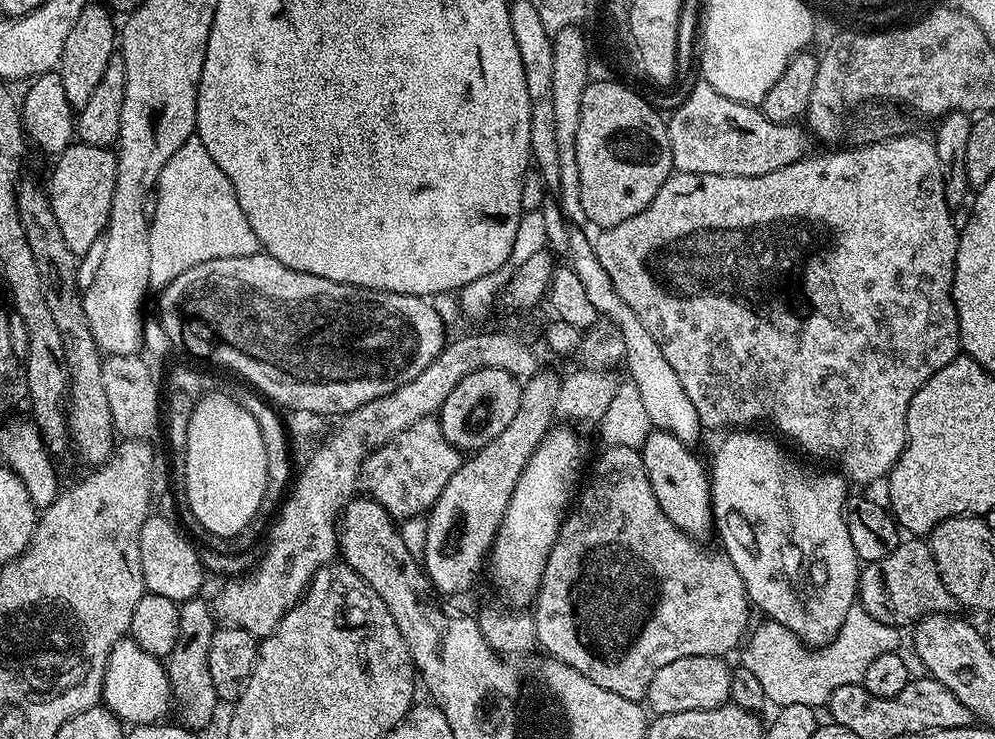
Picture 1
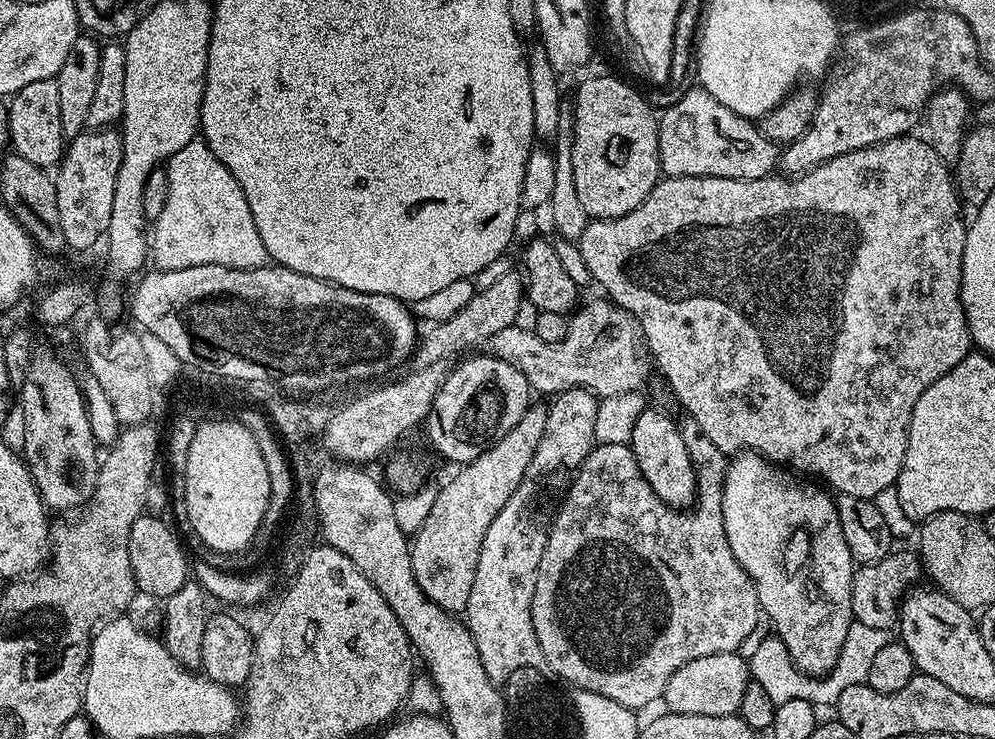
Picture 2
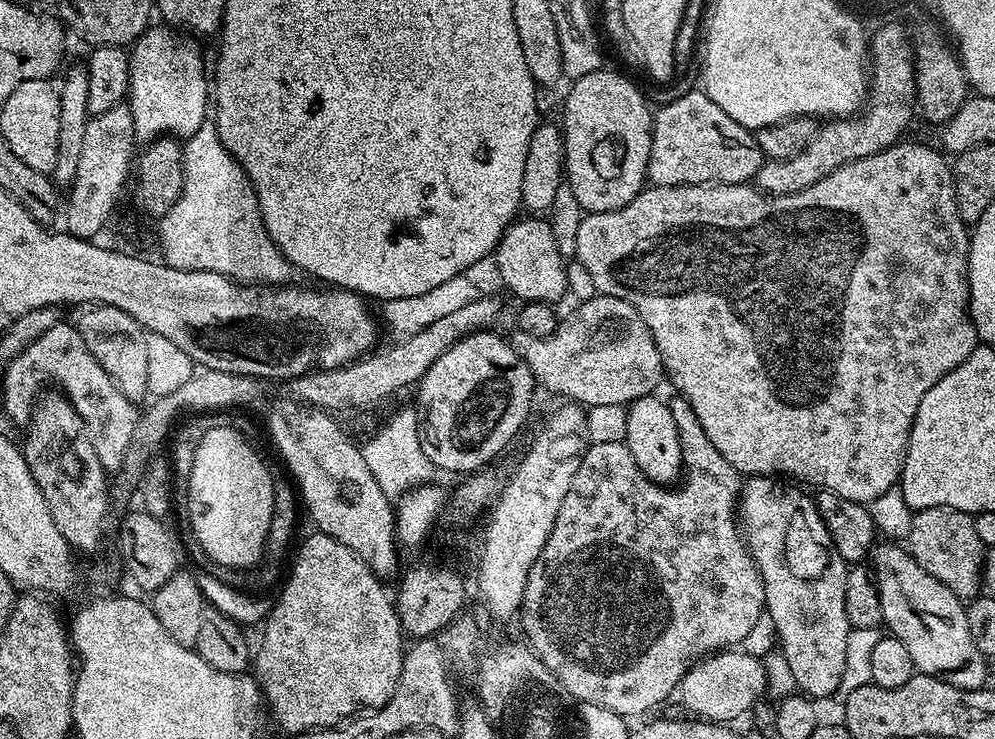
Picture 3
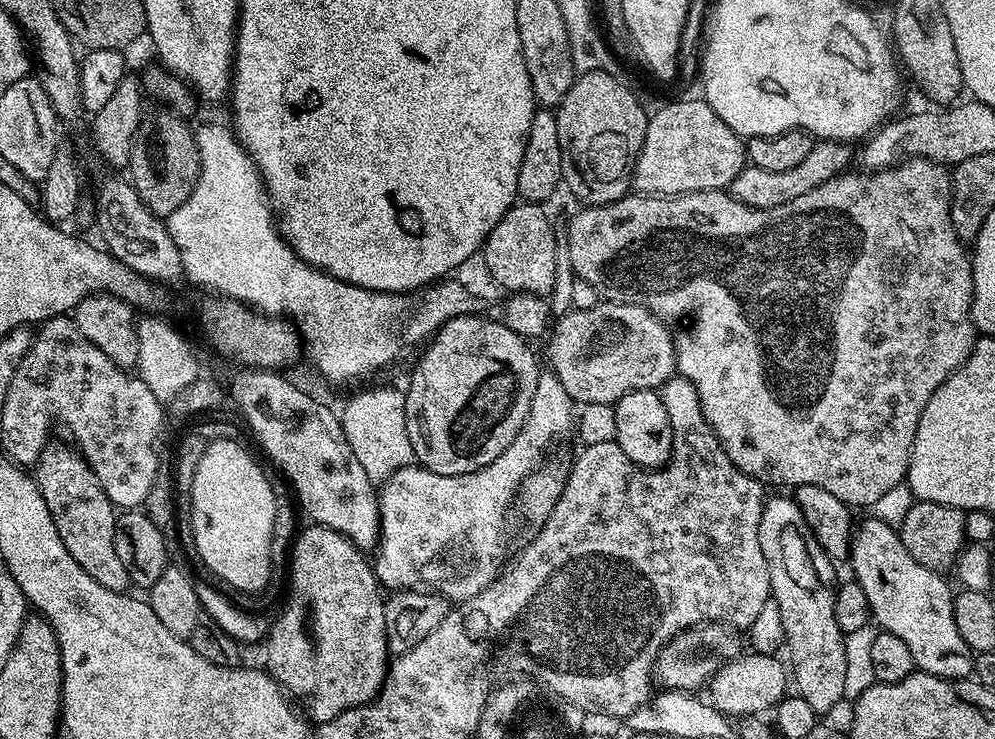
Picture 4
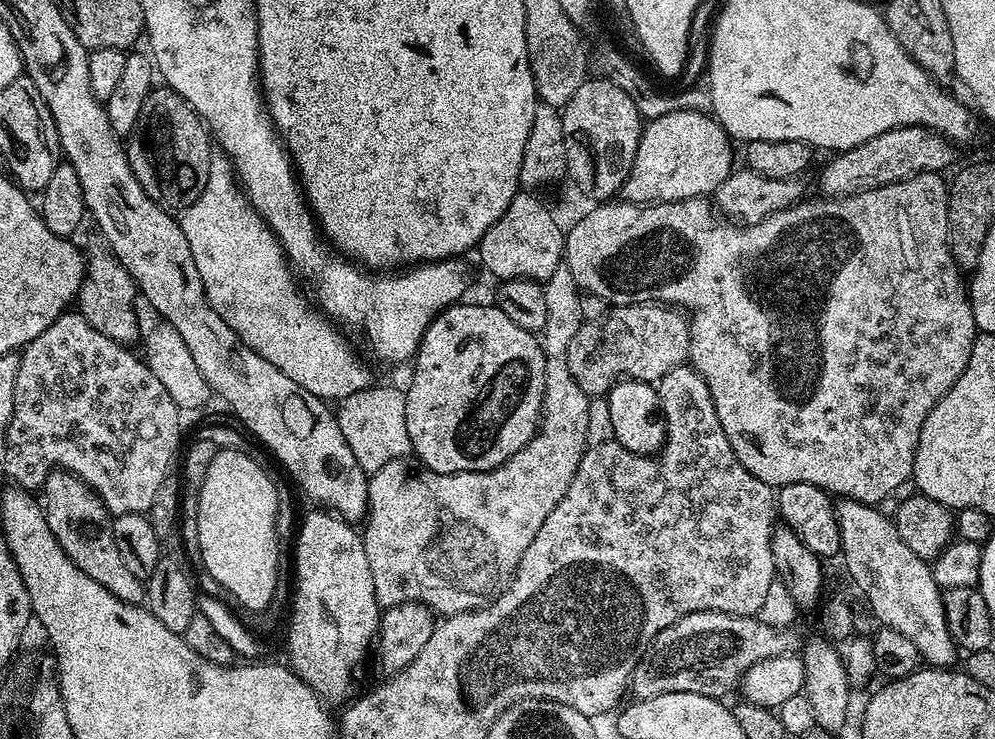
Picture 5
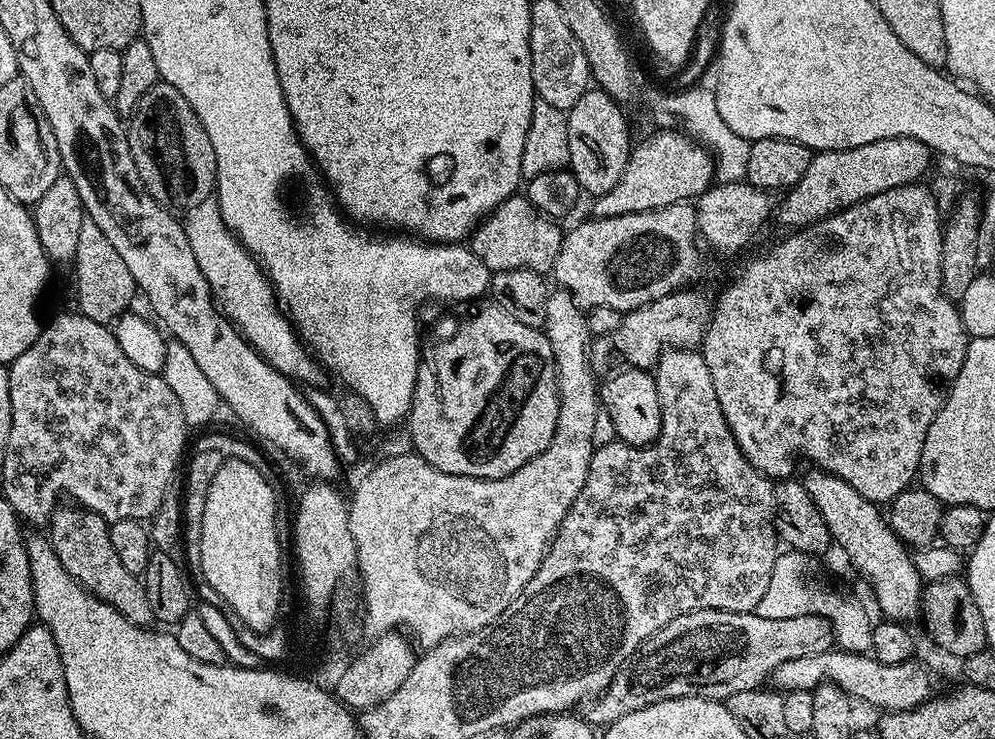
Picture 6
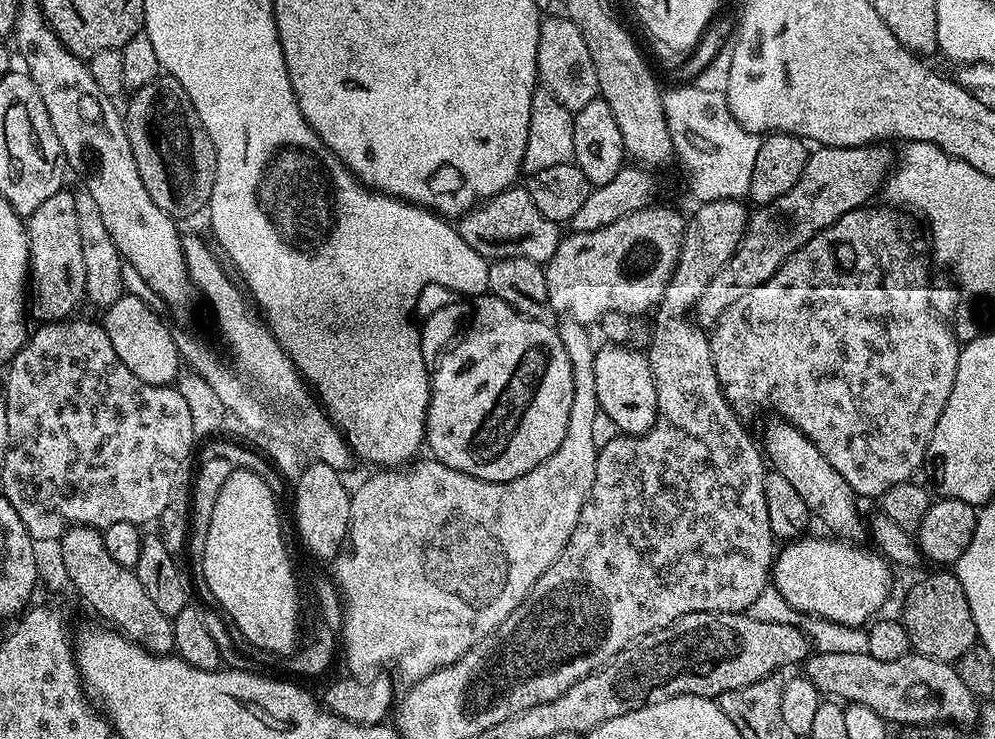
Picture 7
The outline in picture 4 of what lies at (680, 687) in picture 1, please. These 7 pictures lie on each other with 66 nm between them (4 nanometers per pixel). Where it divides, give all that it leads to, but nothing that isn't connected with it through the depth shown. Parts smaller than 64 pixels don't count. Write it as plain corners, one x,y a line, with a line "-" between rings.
741,654
722,665
706,685
708,703
714,705
718,711
729,718
771,713
784,699
790,688
790,672
785,661
783,664
775,655
749,655

